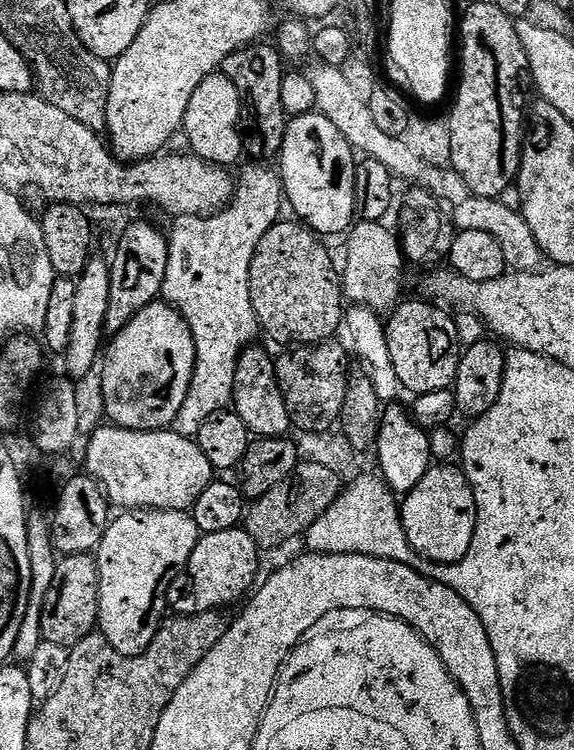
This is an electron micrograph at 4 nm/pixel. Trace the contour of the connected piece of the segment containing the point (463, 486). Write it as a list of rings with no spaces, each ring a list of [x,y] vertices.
[[[440,464],[428,469],[422,482],[403,497],[400,517],[410,546],[420,556],[435,564],[457,564],[466,557],[476,529],[476,503],[474,490],[466,478],[463,467]]]

